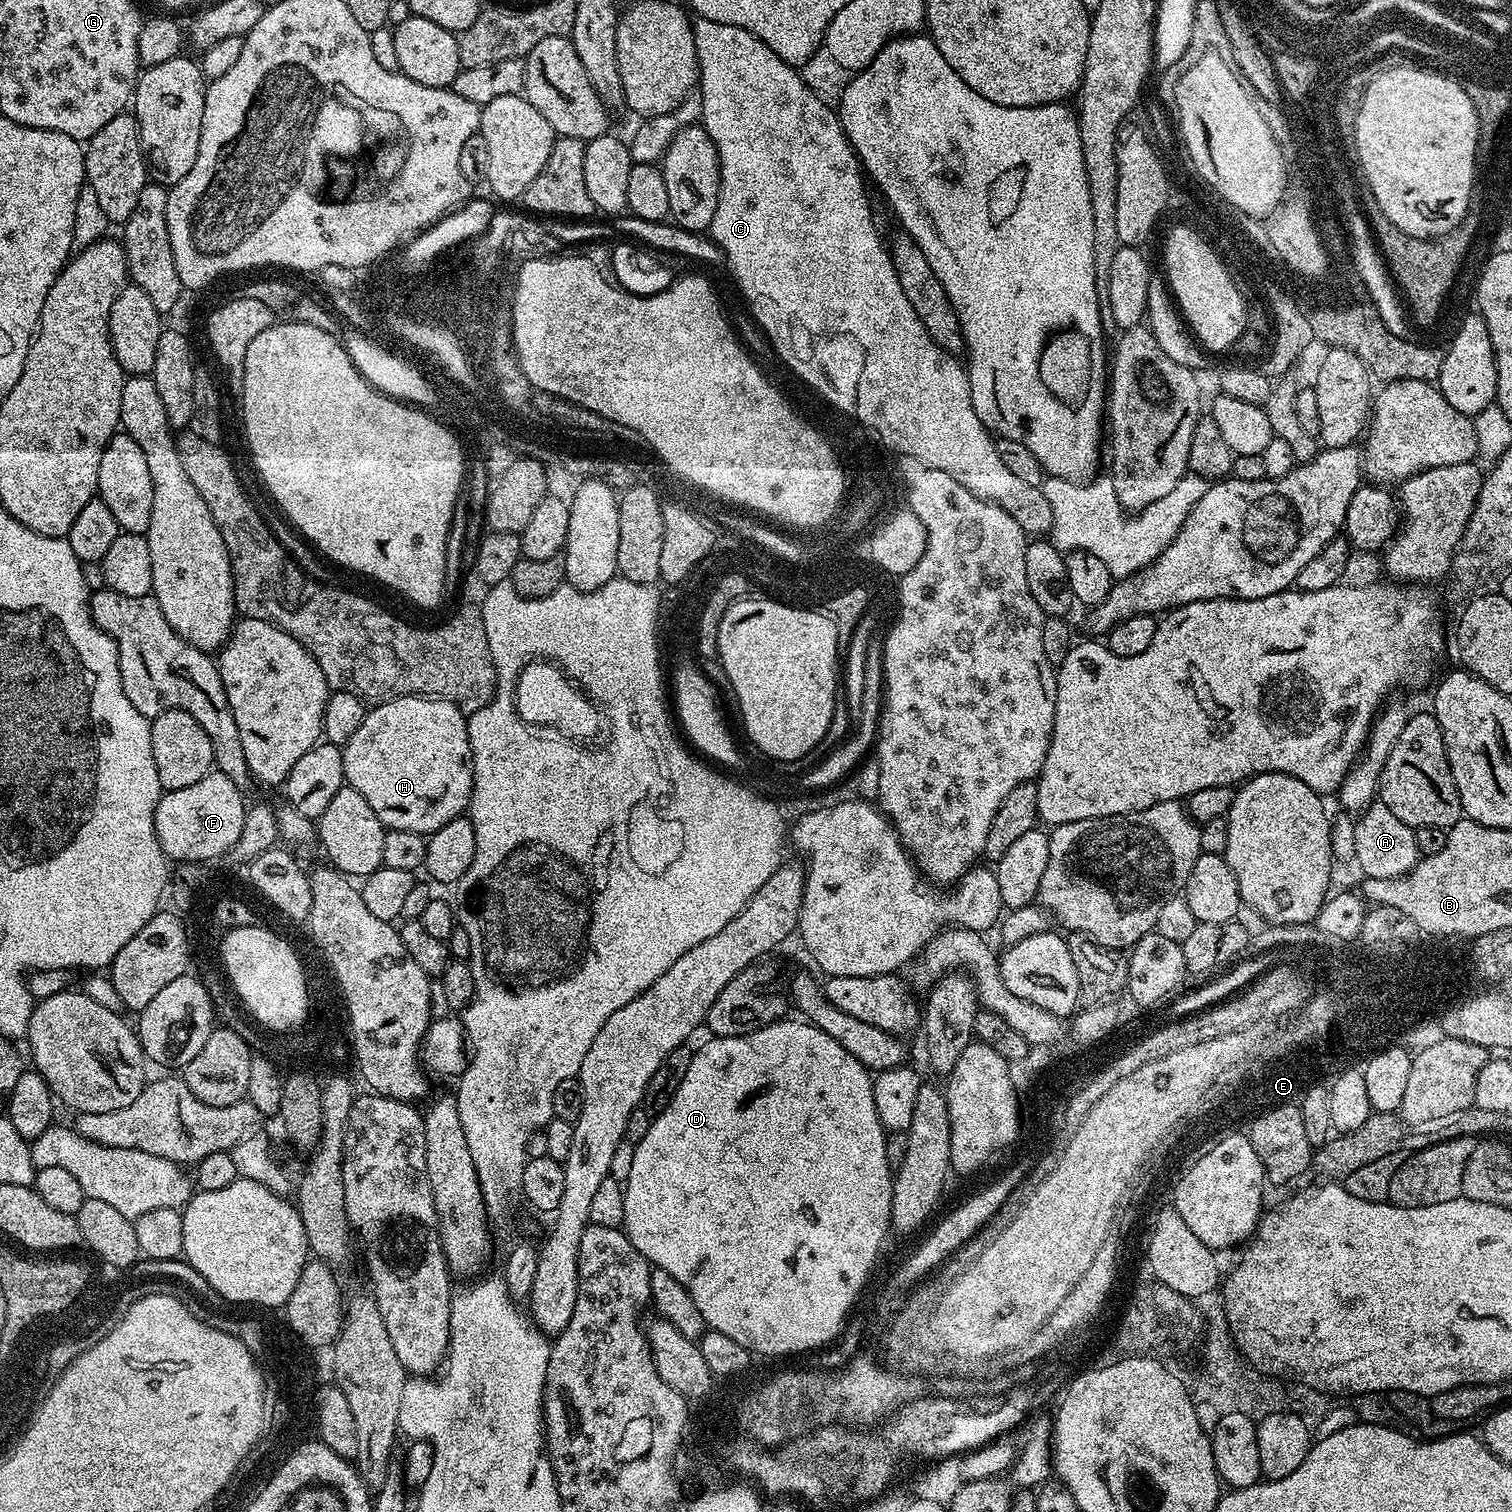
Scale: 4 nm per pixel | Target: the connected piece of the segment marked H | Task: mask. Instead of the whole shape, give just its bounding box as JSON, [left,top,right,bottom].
[342,694,474,834]

